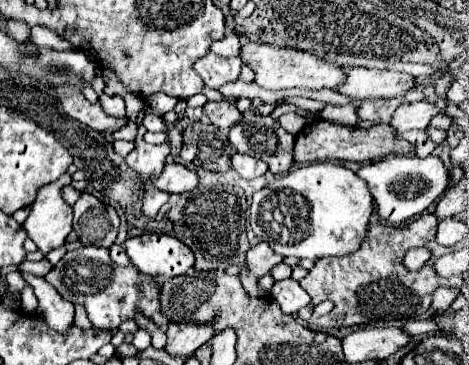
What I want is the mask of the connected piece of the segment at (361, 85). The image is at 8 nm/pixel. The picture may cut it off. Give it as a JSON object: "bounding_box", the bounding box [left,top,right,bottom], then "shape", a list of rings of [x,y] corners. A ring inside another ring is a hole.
{"bounding_box":[336,67,416,99],"shape":[[[342,67],[346,79],[336,87],[338,93],[362,99],[388,99],[400,97],[416,85],[416,79],[398,71],[380,71],[380,69],[364,69],[364,67]]]}

